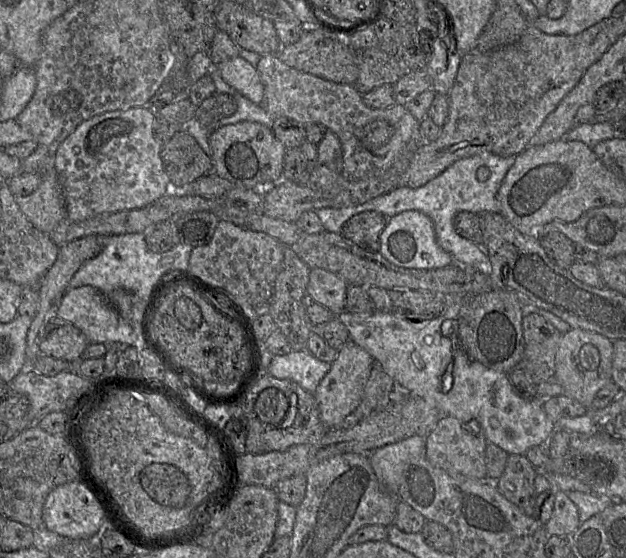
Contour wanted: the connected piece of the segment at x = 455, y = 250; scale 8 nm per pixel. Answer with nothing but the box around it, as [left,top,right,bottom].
[316,152,515,271]

